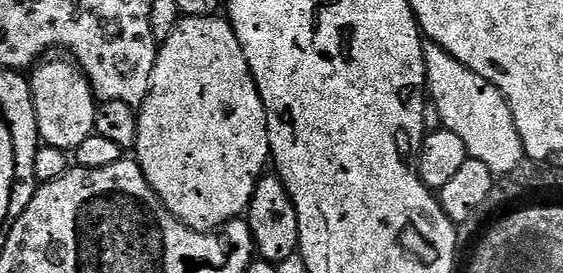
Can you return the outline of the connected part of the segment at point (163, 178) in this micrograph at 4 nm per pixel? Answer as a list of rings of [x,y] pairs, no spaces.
[[[210,16],[208,18],[182,17],[181,22],[175,28],[175,32],[171,32],[171,36],[165,42],[160,43],[149,91],[144,102],[137,110],[135,160],[140,164],[147,184],[151,184],[151,188],[159,196],[161,203],[171,212],[171,216],[178,218],[187,228],[202,232],[216,232],[222,226],[226,226],[228,222],[232,222],[234,218],[240,218],[248,211],[249,201],[255,192],[255,184],[266,173],[270,158],[267,116],[263,108],[263,100],[259,96],[257,85],[251,76],[247,60],[243,56],[243,48],[239,48],[239,40],[235,36],[233,26],[221,16]]]

